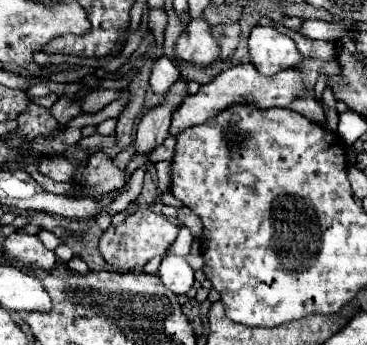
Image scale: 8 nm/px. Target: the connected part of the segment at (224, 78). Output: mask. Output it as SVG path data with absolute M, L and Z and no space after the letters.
M247 63L247 65L235 65L227 71L223 71L219 77L215 77L211 83L201 85L199 93L193 97L185 97L185 103L181 103L181 107L177 107L177 111L173 111L173 119L171 119L171 127L169 133L173 137L177 137L181 131L185 131L187 127L193 125L201 125L205 123L209 117L213 119L213 115L217 115L219 111L237 105L237 103L249 103L257 109L269 109L269 107L287 107L291 101L294 101L299 95L305 95L307 89L303 85L302 73L298 69L285 69L273 77L265 77L261 73L257 73L257 69Z

